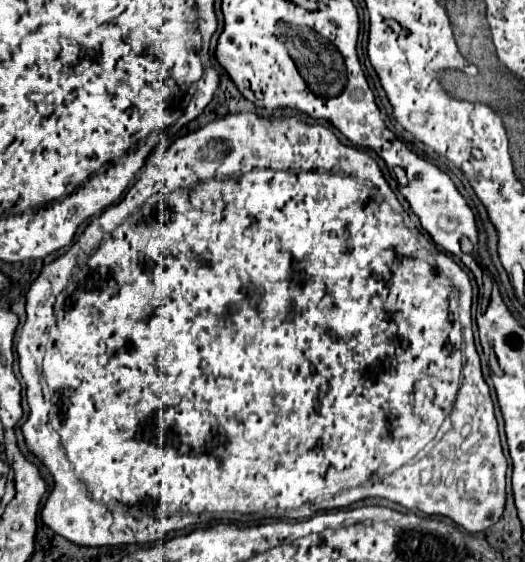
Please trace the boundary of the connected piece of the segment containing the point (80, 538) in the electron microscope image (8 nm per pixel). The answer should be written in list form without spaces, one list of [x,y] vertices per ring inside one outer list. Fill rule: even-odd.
[[[244,112],[244,114],[228,114],[228,116],[224,116],[224,118],[220,118],[220,120],[214,120],[214,122],[210,122],[210,124],[206,124],[206,126],[202,126],[202,128],[200,128],[200,130],[196,130],[196,132],[192,132],[192,134],[188,134],[188,136],[182,136],[182,138],[178,138],[178,140],[176,140],[176,142],[174,142],[174,144],[172,144],[172,146],[170,146],[170,148],[168,148],[168,150],[166,150],[166,152],[164,152],[164,156],[162,156],[162,162],[160,162],[160,164],[152,164],[152,162],[150,162],[150,160],[146,160],[146,166],[144,166],[144,168],[142,168],[142,170],[140,170],[140,176],[138,176],[138,180],[136,180],[136,184],[134,184],[134,186],[132,186],[132,188],[130,188],[130,190],[128,190],[128,194],[126,194],[126,196],[124,196],[124,198],[122,198],[122,200],[120,200],[120,202],[118,202],[118,204],[114,204],[114,206],[110,206],[110,208],[106,208],[106,212],[102,212],[102,214],[100,214],[100,216],[98,216],[98,218],[96,218],[96,220],[92,220],[92,222],[90,222],[90,224],[88,224],[88,226],[86,226],[86,230],[84,230],[84,232],[82,232],[82,234],[80,234],[80,238],[78,238],[78,240],[76,240],[76,242],[74,242],[74,244],[72,244],[72,246],[70,246],[70,250],[68,250],[68,252],[66,252],[66,254],[62,254],[62,256],[60,256],[60,258],[56,258],[56,260],[54,260],[54,262],[50,262],[50,264],[48,264],[48,266],[44,266],[44,268],[42,268],[42,272],[40,272],[40,276],[38,276],[38,278],[36,278],[36,280],[34,280],[34,282],[32,282],[32,286],[30,286],[30,290],[28,290],[28,294],[26,294],[26,298],[28,298],[28,304],[26,304],[26,312],[28,312],[28,318],[26,318],[26,324],[24,324],[24,328],[22,328],[22,334],[20,334],[20,340],[18,340],[18,346],[16,346],[16,348],[18,348],[18,356],[20,356],[20,370],[22,370],[22,378],[24,378],[24,382],[26,382],[26,392],[28,392],[28,394],[26,394],[26,396],[28,396],[28,406],[30,406],[30,416],[28,416],[28,420],[26,420],[26,424],[24,424],[24,426],[22,426],[22,432],[24,432],[24,438],[26,438],[26,444],[28,444],[28,448],[30,448],[30,452],[34,452],[34,454],[36,454],[36,456],[40,456],[40,460],[42,460],[42,462],[44,462],[44,464],[46,464],[46,468],[48,468],[48,470],[50,470],[50,472],[52,472],[52,476],[54,476],[54,490],[52,490],[52,492],[50,492],[50,496],[48,496],[48,500],[46,500],[46,504],[44,504],[44,510],[42,510],[42,520],[44,520],[44,524],[46,524],[46,526],[50,526],[50,528],[52,528],[52,530],[54,530],[54,532],[56,532],[56,534],[60,534],[60,536],[64,536],[64,538],[68,538],[68,540],[70,540],[70,542],[74,542],[74,544],[80,544],[80,546],[120,546],[120,544],[150,544],[150,542],[156,542],[156,540],[164,540],[164,538],[166,538],[166,536],[168,536],[168,534],[172,534],[172,532],[178,532],[178,530],[182,530],[182,528],[188,528],[188,526],[194,526],[194,524],[200,524],[200,522],[202,522],[202,524],[206,524],[206,522],[212,522],[212,520],[226,520],[226,522],[244,522],[244,518],[246,518],[246,520],[248,520],[248,514],[254,514],[254,516],[266,516],[266,518],[294,518],[294,520],[300,520],[300,518],[308,518],[308,516],[312,516],[312,514],[316,514],[316,512],[326,512],[326,510],[338,510],[338,508],[344,508],[344,506],[350,506],[350,505],[351,505],[351,504],[354,504],[354,502],[360,502],[360,500],[366,500],[366,498],[384,498],[384,500],[390,500],[390,502],[396,502],[396,504],[400,504],[400,506],[404,506],[404,508],[408,508],[408,510],[416,510],[416,512],[422,512],[422,514],[426,514],[426,516],[446,516],[446,518],[450,518],[450,520],[452,520],[452,522],[456,522],[456,524],[460,524],[460,526],[464,526],[464,528],[466,528],[466,530],[468,530],[468,532],[484,532],[484,530],[488,530],[488,528],[490,528],[490,526],[494,526],[494,524],[496,524],[496,522],[498,522],[498,520],[500,520],[500,516],[502,516],[502,512],[504,512],[504,504],[506,504],[506,468],[508,468],[508,464],[506,464],[506,458],[504,458],[504,454],[502,454],[502,446],[500,446],[500,434],[498,434],[498,422],[496,422],[496,416],[494,416],[494,404],[492,404],[492,398],[490,398],[490,388],[488,388],[488,384],[486,384],[486,382],[484,382],[484,378],[482,378],[482,370],[480,370],[480,358],[478,358],[478,352],[476,352],[476,346],[474,346],[474,336],[472,336],[472,316],[471,316],[471,306],[472,306],[472,286],[471,286],[471,283],[470,283],[470,279],[469,279],[469,277],[468,277],[468,274],[466,274],[466,272],[464,272],[464,270],[462,270],[462,268],[460,268],[460,266],[458,266],[458,264],[456,264],[456,262],[454,262],[454,260],[452,260],[452,258],[450,258],[450,256],[448,256],[448,254],[446,254],[446,252],[442,252],[442,250],[436,250],[436,246],[434,246],[434,242],[432,242],[432,240],[430,240],[430,238],[428,238],[428,242],[422,242],[422,240],[420,240],[420,238],[418,238],[418,234],[414,234],[414,232],[412,232],[412,230],[410,230],[410,228],[408,228],[408,226],[406,226],[406,224],[404,224],[404,218],[402,218],[402,214],[400,214],[400,208],[402,208],[402,206],[400,206],[400,202],[398,202],[398,200],[396,200],[396,194],[394,194],[394,192],[392,192],[392,190],[390,190],[390,186],[388,186],[388,182],[386,182],[386,180],[384,180],[384,176],[382,176],[382,170],[380,170],[380,168],[378,168],[378,164],[376,164],[376,160],[374,160],[374,158],[372,158],[372,156],[368,156],[368,154],[366,154],[366,152],[362,152],[362,150],[356,150],[356,148],[352,148],[352,146],[346,146],[346,144],[342,144],[342,142],[340,142],[340,140],[338,140],[338,136],[336,136],[336,134],[334,134],[334,132],[332,132],[332,130],[330,130],[330,128],[328,128],[328,126],[322,126],[322,124],[308,124],[308,122],[304,122],[304,120],[300,120],[300,116],[296,116],[296,114],[290,114],[290,116],[258,116],[258,114],[254,114],[254,112]],[[42,376],[44,376],[44,382],[46,382],[46,384],[48,384],[48,390],[50,390],[50,394],[52,394],[52,402],[54,402],[54,406],[56,406],[56,410],[58,410],[58,422],[62,422],[62,426],[60,426],[60,434],[62,434],[62,442],[61,442],[61,438],[60,438],[60,435],[59,435],[59,434],[58,434],[58,432],[57,432],[57,431],[56,431],[56,430],[55,430],[55,429],[54,429],[54,428],[52,428],[52,427],[51,427],[51,426],[50,426],[50,408],[52,408],[52,402],[50,402],[50,400],[46,400],[46,398],[44,398],[44,384],[42,384]],[[424,470],[428,470],[428,472],[432,472],[432,478],[430,478],[430,482],[428,482],[428,484],[422,484],[422,480],[420,480],[420,472],[424,472]]]

